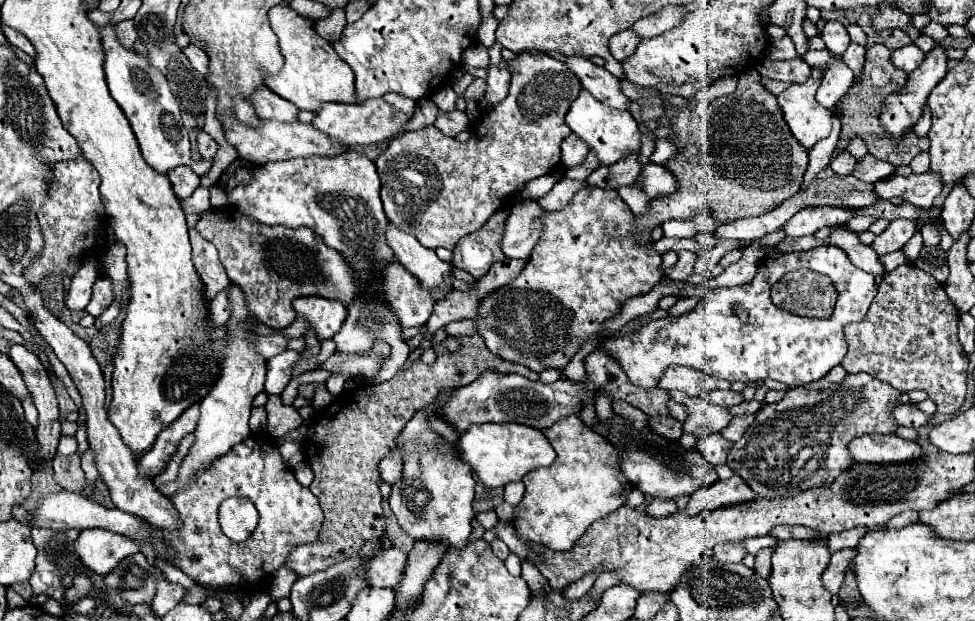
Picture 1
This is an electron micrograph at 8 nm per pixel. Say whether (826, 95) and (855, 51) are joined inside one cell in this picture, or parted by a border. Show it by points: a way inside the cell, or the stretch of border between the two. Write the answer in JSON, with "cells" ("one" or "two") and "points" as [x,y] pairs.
{"cells":"two","points":[[842,55],[843,60],[847,63],[847,66],[849,66],[849,68],[851,68],[851,70],[853,71],[855,84]]}

